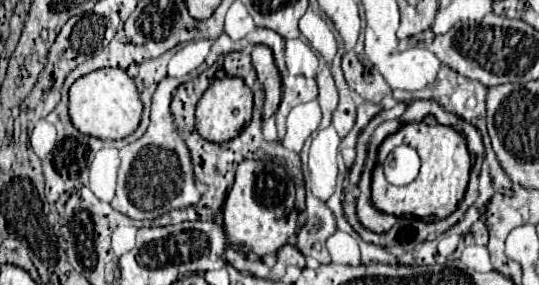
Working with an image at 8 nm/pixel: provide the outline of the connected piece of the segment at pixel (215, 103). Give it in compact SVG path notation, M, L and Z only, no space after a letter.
M223 78L213 80L211 86L205 90L203 98L197 104L197 132L209 142L229 142L239 136L245 124L251 120L253 110L253 92L241 78Z

